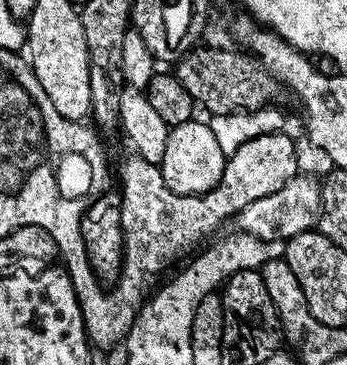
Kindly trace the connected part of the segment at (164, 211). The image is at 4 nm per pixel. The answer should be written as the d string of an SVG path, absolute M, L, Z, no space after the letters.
M279 132L273 134L266 134L262 136L258 136L248 142L246 144L242 144L236 152L230 157L227 157L227 162L225 166L225 170L223 172L223 176L221 181L212 191L204 193L202 195L178 195L174 194L172 190L168 190L164 178L160 172L159 165L156 165L153 162L146 162L138 155L131 155L130 159L126 158L123 161L122 166L128 169L128 181L120 182L120 190L122 190L122 202L119 203L119 210L121 212L121 226L122 226L122 239L123 239L123 263L122 270L130 270L130 266L138 266L138 254L146 254L146 258L150 258L150 262L142 262L142 266L144 264L148 264L150 268L156 272L156 274L161 273L164 268L169 264L170 260L174 259L180 251L183 250L184 247L190 246L192 244L198 243L202 238L206 237L208 233L214 231L224 220L231 217L233 219L240 211L245 210L248 204L252 203L254 200L258 200L263 196L270 196L273 192L278 192L280 188L284 186L288 182L288 180L297 177L299 173L298 170L298 154L296 152L296 146L293 140L286 136L287 133Z

